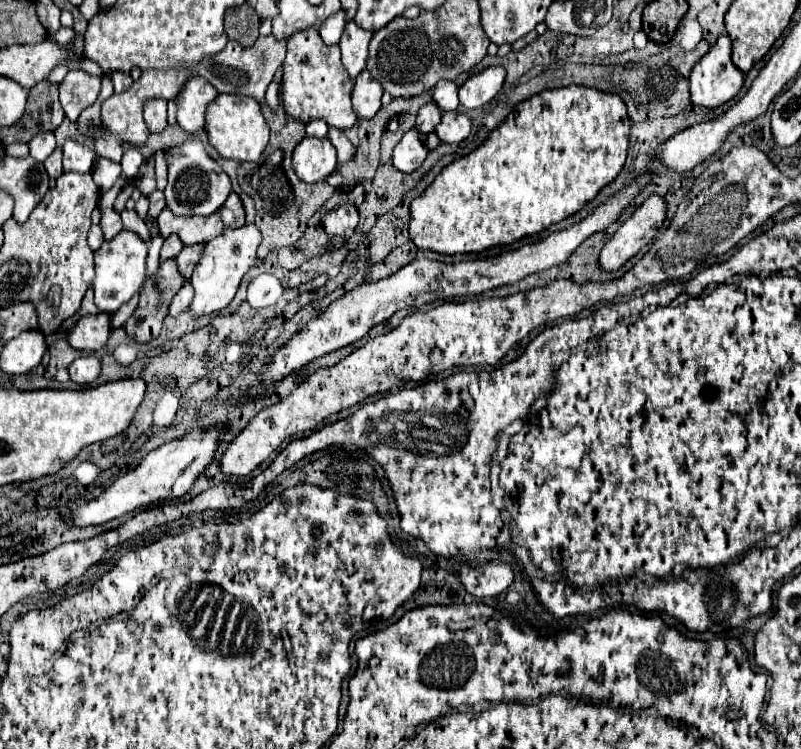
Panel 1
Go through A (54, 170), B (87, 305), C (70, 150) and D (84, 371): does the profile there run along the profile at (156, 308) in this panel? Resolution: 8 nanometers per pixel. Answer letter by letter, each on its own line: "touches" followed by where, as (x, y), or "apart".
A: apart
B: apart
C: apart
D: apart

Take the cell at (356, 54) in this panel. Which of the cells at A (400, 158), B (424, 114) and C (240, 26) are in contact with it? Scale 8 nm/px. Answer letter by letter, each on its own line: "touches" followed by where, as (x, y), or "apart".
A: apart
B: apart
C: apart

